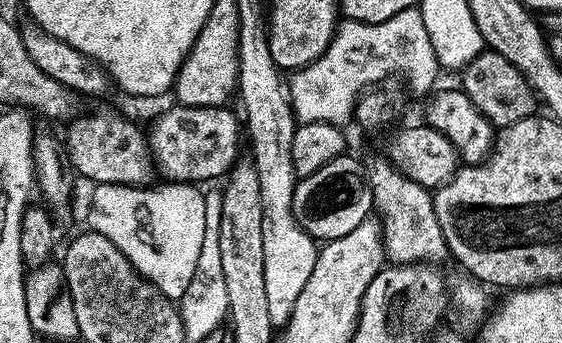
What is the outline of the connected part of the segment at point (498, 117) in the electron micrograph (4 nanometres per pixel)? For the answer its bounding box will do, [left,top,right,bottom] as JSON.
[460,49,539,127]

